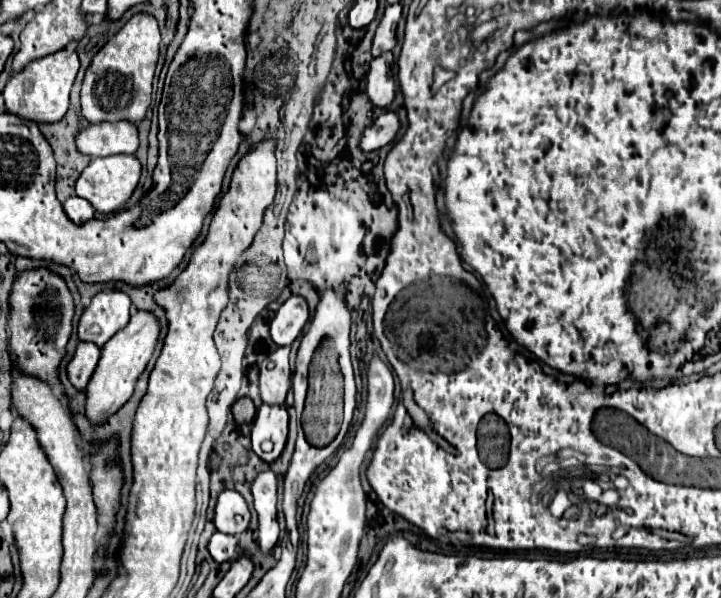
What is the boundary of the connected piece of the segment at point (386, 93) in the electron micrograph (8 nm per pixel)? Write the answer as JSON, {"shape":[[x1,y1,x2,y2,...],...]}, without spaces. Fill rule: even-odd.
{"shape":[[382,53,370,63,370,81,366,83,366,95,372,105,388,107,394,99,394,79,392,79,392,53]]}

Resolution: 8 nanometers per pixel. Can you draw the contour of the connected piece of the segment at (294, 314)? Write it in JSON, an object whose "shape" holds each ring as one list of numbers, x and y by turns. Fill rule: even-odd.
{"shape":[[292,295,276,313,270,333,276,345,292,345,292,341,302,333,308,321,308,305,300,295]]}

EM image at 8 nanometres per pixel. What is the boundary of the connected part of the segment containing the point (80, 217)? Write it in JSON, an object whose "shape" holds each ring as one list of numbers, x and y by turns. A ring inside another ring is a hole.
{"shape":[[70,197,62,203,62,207,64,207,64,213,68,215,68,219,74,221,76,225,82,225,94,217,92,205,82,197]]}

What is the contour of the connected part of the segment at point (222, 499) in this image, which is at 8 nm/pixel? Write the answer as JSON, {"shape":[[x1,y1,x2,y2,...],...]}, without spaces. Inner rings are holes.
{"shape":[[222,491,218,495,214,525,220,533,240,535,242,531,246,531,250,521,250,509,248,507,238,509,238,505,246,505,244,497,238,491]]}

